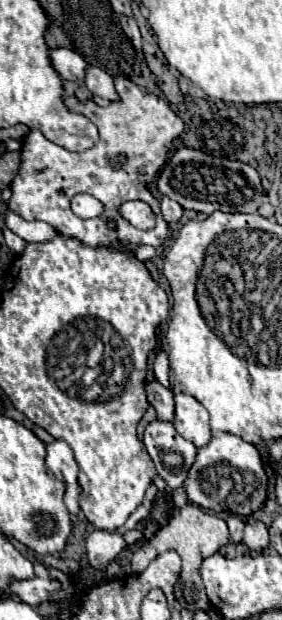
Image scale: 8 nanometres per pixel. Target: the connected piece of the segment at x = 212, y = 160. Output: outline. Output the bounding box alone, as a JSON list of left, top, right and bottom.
[157,148,265,214]

